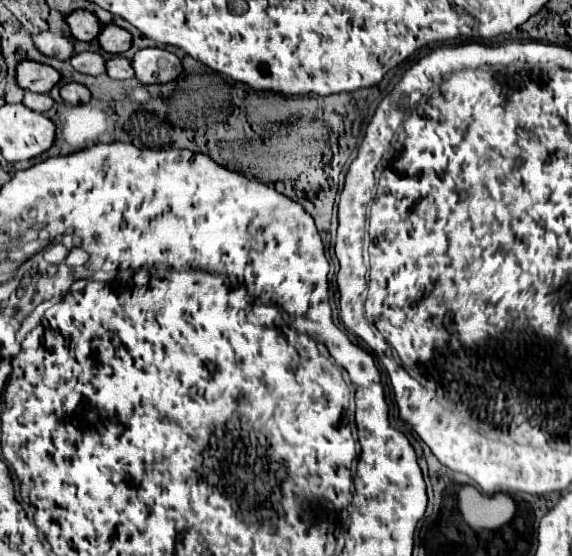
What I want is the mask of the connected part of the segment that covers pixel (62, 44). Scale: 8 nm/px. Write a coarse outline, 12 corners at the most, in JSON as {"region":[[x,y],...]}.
{"region":[[34,34],[34,46],[46,56],[68,60],[72,40],[62,34]]}

